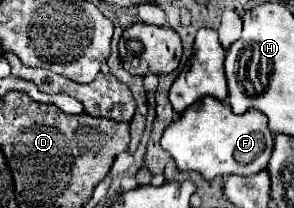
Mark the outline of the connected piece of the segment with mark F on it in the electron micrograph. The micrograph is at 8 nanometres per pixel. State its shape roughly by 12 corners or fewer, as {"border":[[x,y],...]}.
{"border":[[204,97],[164,131],[180,171],[206,181],[264,171],[260,111]]}

